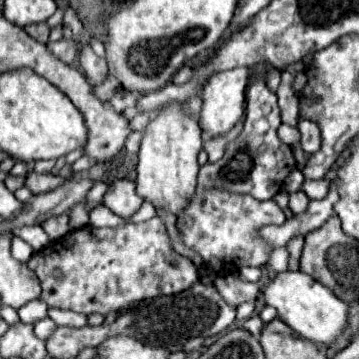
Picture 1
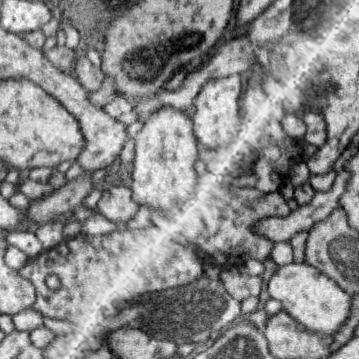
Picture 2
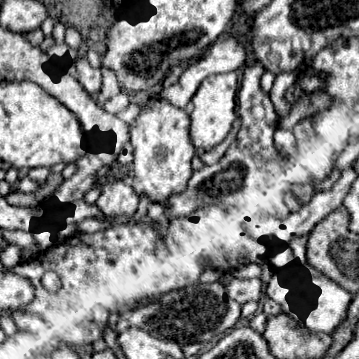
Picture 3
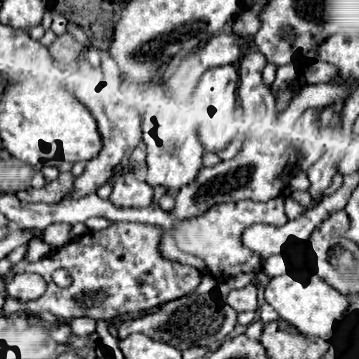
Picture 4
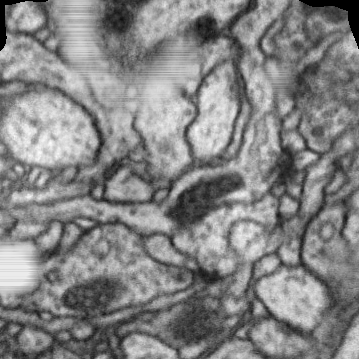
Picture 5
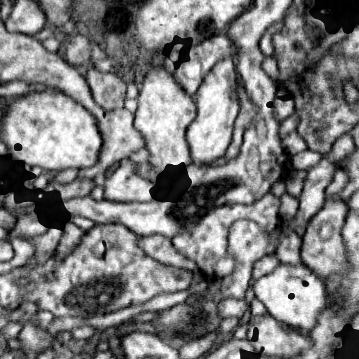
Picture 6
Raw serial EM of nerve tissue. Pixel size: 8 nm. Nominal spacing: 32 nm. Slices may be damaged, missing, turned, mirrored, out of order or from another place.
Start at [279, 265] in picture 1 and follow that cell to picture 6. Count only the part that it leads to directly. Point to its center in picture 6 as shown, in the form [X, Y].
[265, 266]

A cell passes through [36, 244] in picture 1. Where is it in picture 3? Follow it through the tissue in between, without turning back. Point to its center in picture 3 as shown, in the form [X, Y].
[23, 240]

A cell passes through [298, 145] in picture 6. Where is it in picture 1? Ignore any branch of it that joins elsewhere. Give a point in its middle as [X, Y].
[287, 135]

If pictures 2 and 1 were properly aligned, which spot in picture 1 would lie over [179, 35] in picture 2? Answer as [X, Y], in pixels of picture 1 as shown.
[184, 28]

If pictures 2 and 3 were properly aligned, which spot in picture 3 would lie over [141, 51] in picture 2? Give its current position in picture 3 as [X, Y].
[139, 49]

